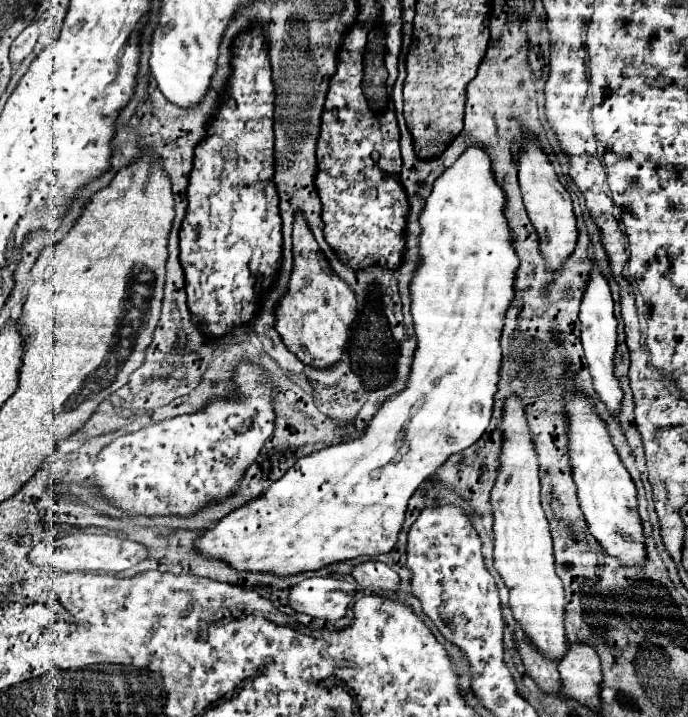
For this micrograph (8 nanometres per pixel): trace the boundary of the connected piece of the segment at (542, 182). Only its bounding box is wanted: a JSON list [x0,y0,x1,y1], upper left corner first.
[519,135,577,271]

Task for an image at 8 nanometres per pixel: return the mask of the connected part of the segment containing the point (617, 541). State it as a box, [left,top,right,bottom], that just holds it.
[565,393,647,565]

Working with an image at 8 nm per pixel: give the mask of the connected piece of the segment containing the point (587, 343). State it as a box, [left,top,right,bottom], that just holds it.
[579,265,623,417]

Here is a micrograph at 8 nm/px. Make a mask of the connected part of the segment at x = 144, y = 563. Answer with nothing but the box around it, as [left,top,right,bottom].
[29,533,159,579]

